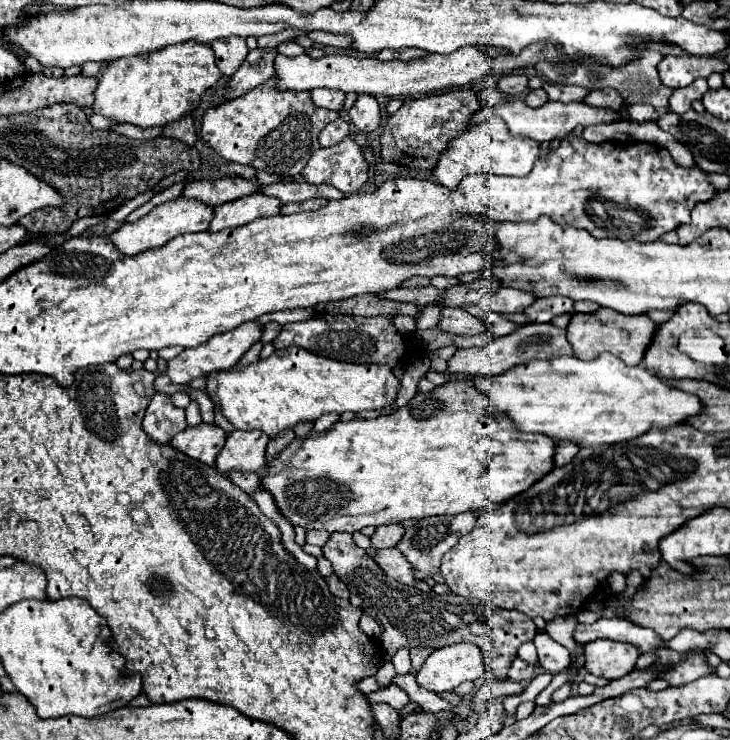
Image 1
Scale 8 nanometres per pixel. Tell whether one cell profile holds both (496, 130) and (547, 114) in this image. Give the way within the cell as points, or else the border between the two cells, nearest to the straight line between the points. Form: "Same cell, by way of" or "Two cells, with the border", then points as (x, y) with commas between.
Two cells, with the border (471, 124), (480, 123), (480, 121), (489, 120), (490, 117), (498, 116), (506, 122), (507, 128), (512, 135), (530, 138), (540, 144)

